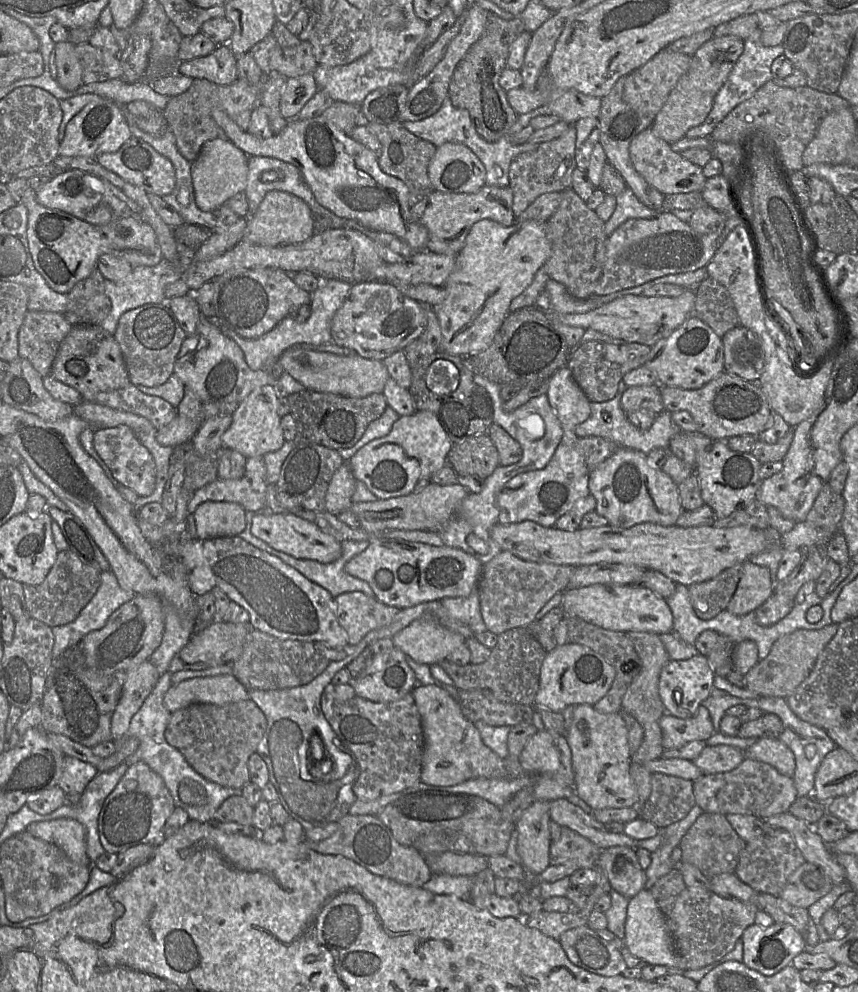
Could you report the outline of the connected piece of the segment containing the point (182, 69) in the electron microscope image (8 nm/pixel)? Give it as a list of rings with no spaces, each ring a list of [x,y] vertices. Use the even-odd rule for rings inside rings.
[[[222,44],[205,57],[180,62],[177,66],[177,74],[227,86],[238,80],[237,61],[238,58],[229,45]]]

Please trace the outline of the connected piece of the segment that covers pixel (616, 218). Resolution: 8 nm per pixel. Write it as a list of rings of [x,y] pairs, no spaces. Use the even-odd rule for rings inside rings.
[[[626,187],[616,196],[616,206],[611,217],[604,224],[607,236],[611,235],[622,223],[631,218],[651,218],[661,211],[655,211],[643,204],[633,191]]]

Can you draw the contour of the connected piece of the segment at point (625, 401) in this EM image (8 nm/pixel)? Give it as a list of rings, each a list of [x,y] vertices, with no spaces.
[[[654,384],[626,388],[622,395],[621,406],[626,414],[638,410],[649,410],[656,415],[660,414],[665,410],[661,395],[661,385]]]

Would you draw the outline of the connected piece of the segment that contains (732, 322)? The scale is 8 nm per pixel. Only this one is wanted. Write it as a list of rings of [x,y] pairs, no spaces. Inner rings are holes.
[[[711,277],[695,288],[694,315],[699,317],[720,337],[738,326],[739,317],[728,290]]]

